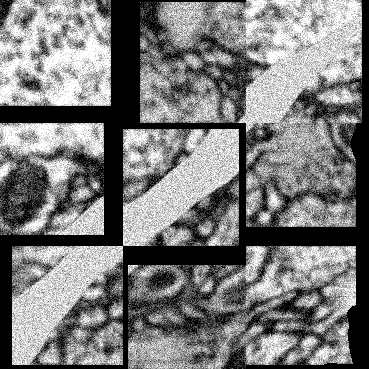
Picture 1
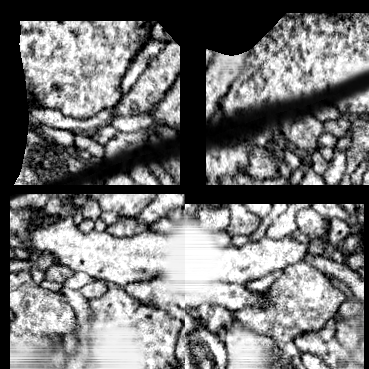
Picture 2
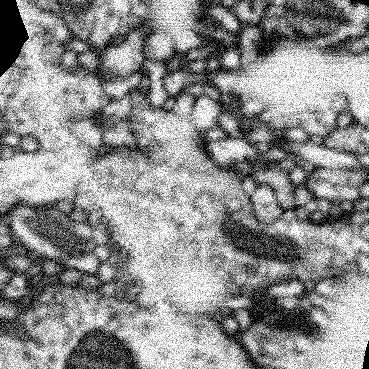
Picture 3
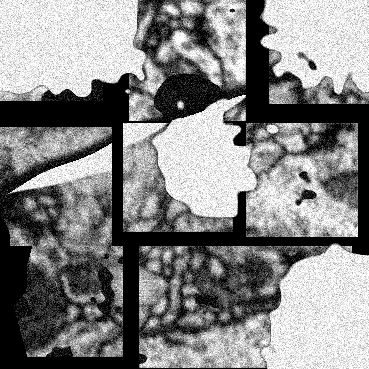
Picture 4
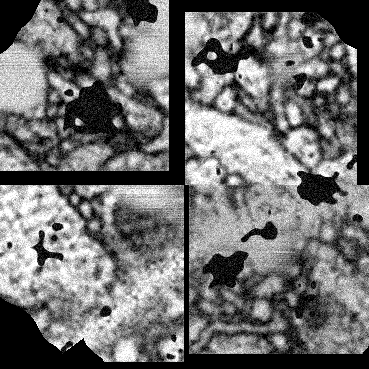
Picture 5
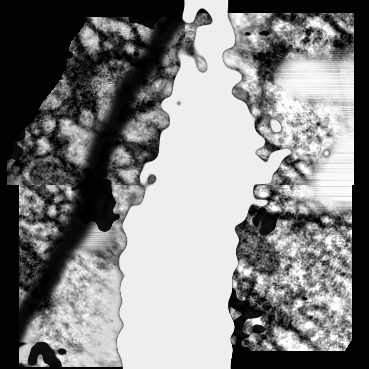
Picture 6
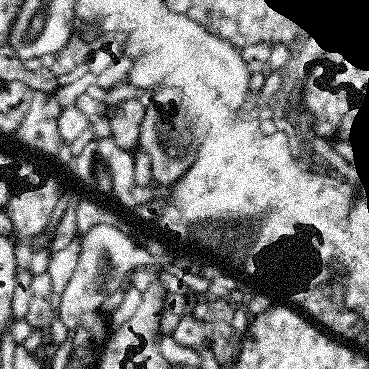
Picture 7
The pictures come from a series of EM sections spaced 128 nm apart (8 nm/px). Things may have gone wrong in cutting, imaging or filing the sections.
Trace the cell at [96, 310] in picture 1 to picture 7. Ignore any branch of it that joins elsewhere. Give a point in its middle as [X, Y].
[71, 123]

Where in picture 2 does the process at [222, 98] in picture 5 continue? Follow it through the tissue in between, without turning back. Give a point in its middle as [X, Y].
[217, 318]

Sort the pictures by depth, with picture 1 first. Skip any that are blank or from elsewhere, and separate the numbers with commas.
1, 7, 5, 2, 4, 6, 3

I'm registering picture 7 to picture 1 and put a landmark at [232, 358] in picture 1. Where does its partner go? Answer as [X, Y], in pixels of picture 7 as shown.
[40, 204]

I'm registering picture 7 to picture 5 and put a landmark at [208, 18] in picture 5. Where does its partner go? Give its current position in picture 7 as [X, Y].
[22, 243]

